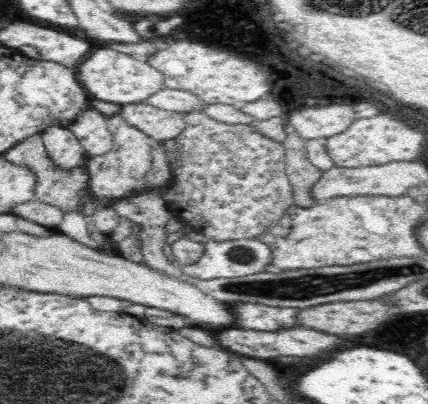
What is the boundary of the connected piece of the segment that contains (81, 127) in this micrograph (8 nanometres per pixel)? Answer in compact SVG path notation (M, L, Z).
M90 108L83 111L68 128L78 138L86 155L104 157L113 147L113 137L107 122L108 117Z

